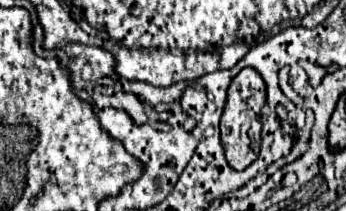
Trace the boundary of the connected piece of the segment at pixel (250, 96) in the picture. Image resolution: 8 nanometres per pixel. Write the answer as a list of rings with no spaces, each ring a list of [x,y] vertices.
[[[244,68],[228,88],[228,100],[224,106],[224,114],[220,120],[220,138],[222,148],[226,152],[226,160],[234,170],[244,170],[250,166],[260,152],[260,110],[266,104],[266,86],[260,74],[254,68]]]

